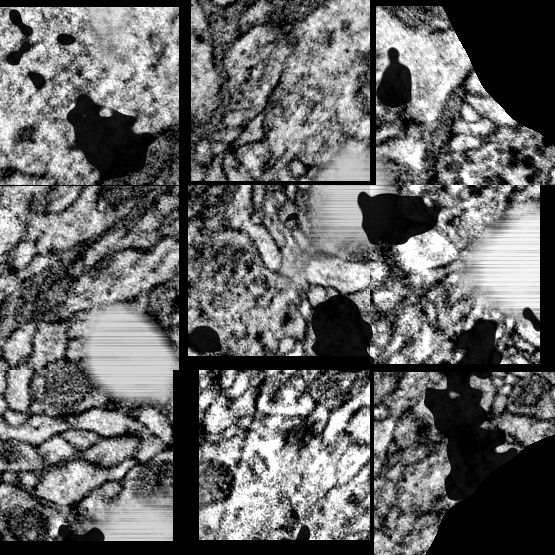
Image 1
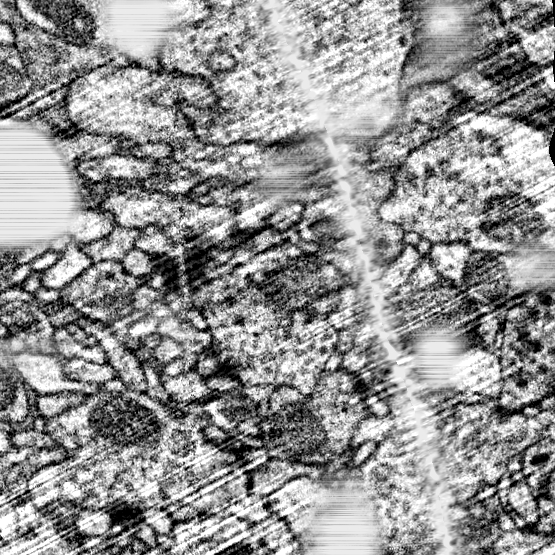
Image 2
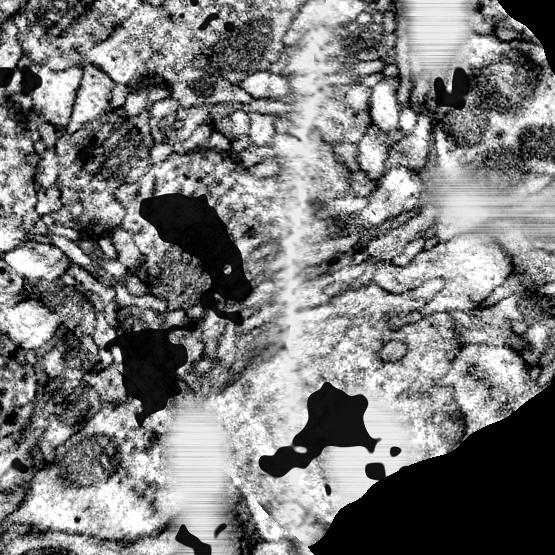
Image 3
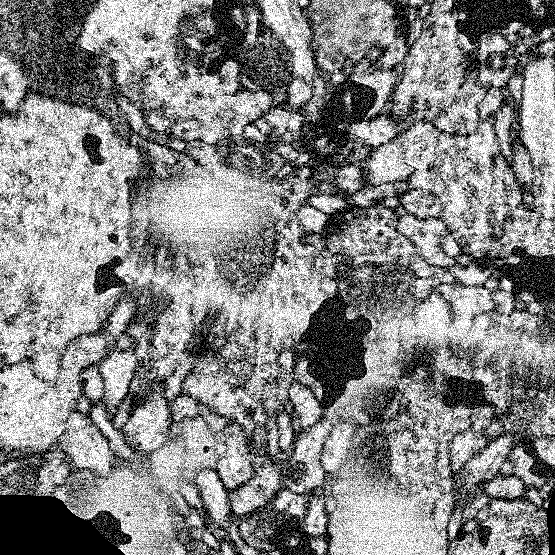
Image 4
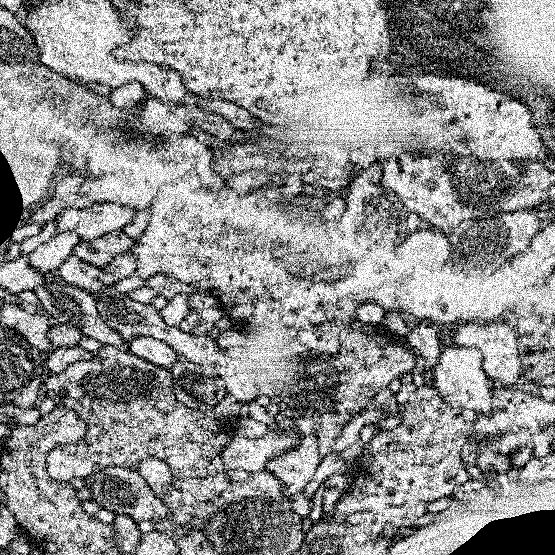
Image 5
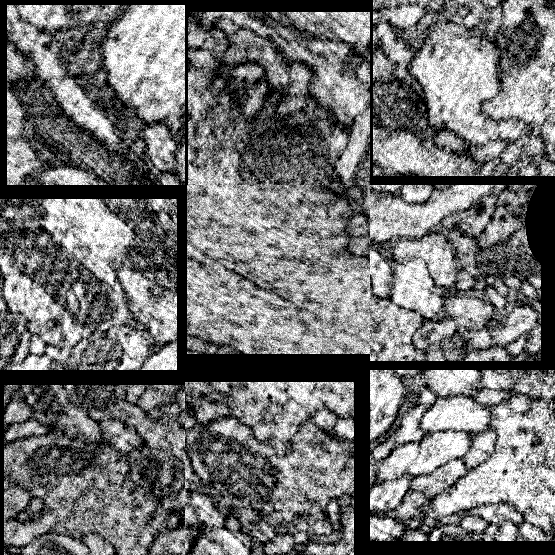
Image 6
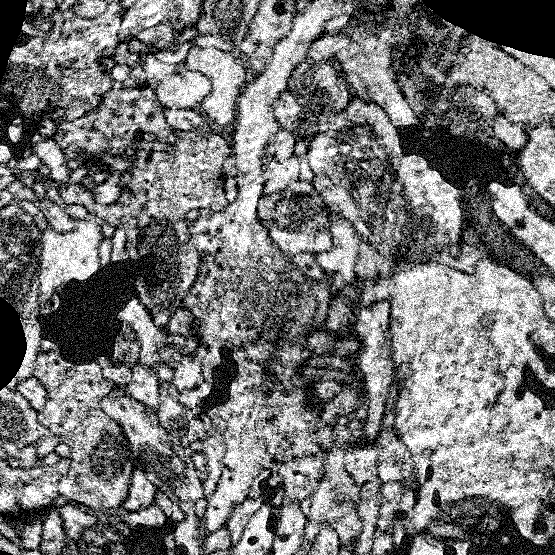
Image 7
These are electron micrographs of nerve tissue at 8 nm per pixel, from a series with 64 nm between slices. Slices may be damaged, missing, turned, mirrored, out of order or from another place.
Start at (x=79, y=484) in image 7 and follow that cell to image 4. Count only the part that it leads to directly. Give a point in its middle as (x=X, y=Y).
(x=404, y=477)

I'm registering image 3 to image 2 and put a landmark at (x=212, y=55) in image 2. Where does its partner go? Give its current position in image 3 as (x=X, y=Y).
(x=400, y=352)

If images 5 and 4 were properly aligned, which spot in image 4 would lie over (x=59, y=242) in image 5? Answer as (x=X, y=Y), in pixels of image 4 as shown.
(x=214, y=502)

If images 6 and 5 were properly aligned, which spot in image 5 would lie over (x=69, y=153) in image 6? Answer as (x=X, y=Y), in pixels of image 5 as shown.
(x=428, y=56)

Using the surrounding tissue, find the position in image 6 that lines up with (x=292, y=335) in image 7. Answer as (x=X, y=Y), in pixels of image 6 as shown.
(x=269, y=140)

